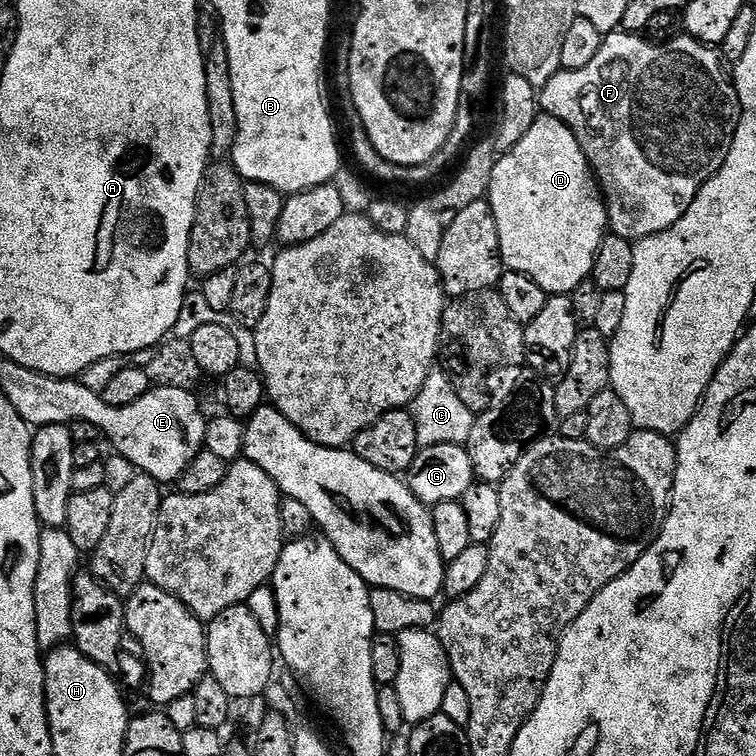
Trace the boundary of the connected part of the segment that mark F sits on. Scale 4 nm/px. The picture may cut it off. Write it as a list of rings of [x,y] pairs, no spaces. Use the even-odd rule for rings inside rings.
[[[617,30],[605,35],[598,55],[594,57],[594,62],[590,62],[590,66],[582,66],[582,70],[558,71],[554,74],[554,78],[550,78],[550,82],[546,82],[544,88],[539,89],[539,107],[547,115],[558,118],[572,131],[574,138],[578,138],[578,146],[582,146],[592,171],[596,173],[602,199],[608,210],[611,235],[635,242],[672,228],[674,222],[678,222],[678,218],[682,218],[686,210],[690,210],[694,198],[702,190],[704,183],[720,169],[722,162],[726,162],[726,154],[730,154],[730,146],[738,130],[740,99],[736,93],[733,77],[729,69],[727,72],[724,67],[726,67],[726,61],[719,47],[700,44],[687,34],[677,35],[675,40],[669,40],[667,44],[654,44],[643,35]]]

